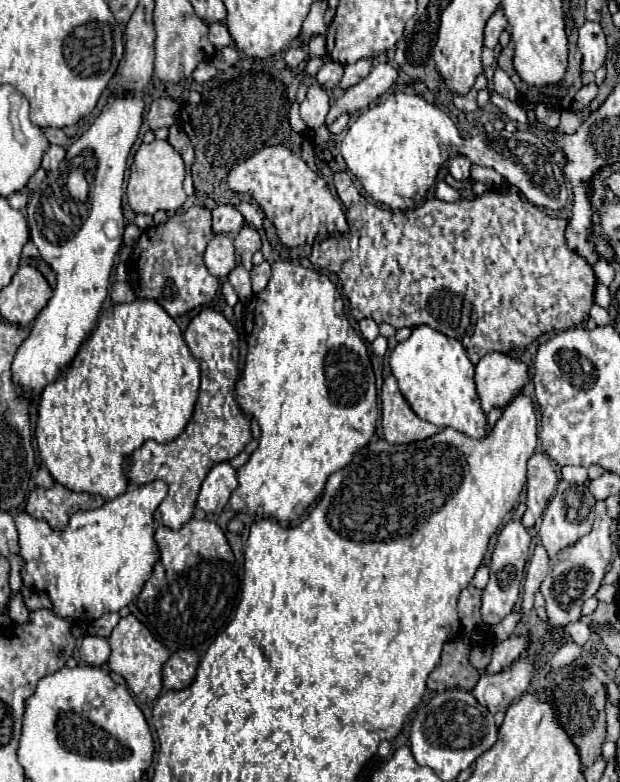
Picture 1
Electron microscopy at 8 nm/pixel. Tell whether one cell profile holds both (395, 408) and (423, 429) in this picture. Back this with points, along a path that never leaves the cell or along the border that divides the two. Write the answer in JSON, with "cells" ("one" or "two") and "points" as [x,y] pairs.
{"cells":"one","points":[[412,428]]}

